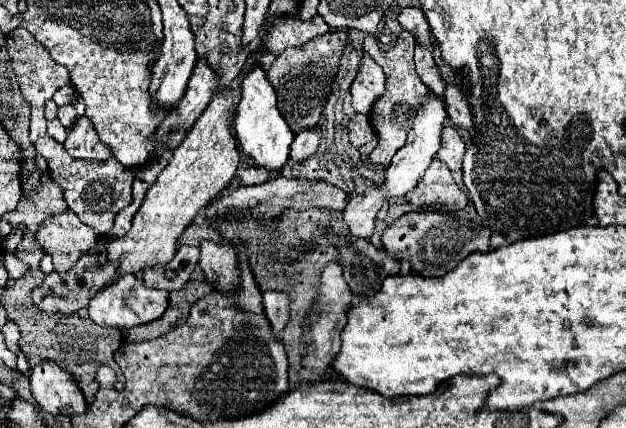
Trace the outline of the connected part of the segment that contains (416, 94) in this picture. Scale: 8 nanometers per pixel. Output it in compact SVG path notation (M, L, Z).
M402 32L396 40L396 44L388 50L382 50L376 42L374 36L366 36L364 40L364 52L370 54L370 58L384 70L386 74L386 92L374 102L372 110L370 110L370 122L376 130L378 136L378 146L370 152L368 162L388 168L392 156L406 144L406 134L412 126L410 118L414 116L414 110L418 110L420 102L422 102L422 94L426 94L426 86L422 84L422 80L418 78L418 74L414 72L414 36L410 32Z

